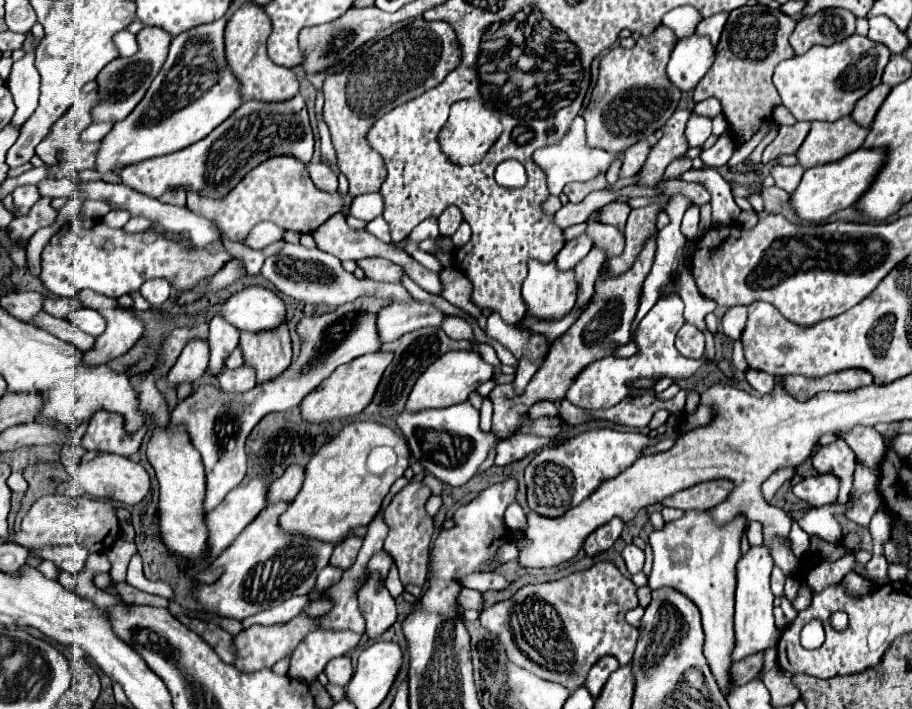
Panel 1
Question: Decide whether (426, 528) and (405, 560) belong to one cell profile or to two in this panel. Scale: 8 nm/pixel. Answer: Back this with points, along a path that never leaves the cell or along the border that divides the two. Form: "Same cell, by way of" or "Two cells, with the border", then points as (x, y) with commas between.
Same cell, by way of (401, 551)

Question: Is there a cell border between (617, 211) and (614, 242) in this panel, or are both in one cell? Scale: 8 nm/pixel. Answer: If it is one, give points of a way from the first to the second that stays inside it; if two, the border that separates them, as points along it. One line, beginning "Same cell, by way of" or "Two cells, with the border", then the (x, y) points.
Two cells, with the border (596, 216), (597, 222), (606, 225), (613, 225), (614, 227), (617, 227), (617, 229), (619, 229), (621, 233), (624, 234)

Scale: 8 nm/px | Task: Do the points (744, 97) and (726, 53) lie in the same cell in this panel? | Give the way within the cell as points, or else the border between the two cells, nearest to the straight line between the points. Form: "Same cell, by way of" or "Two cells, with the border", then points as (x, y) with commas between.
Same cell, by way of (742, 82)

